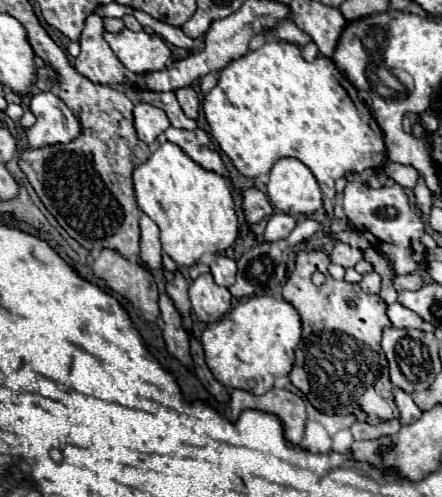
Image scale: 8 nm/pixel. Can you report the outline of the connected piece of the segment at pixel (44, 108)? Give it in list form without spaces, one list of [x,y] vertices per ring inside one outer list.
[[[51,91],[33,95],[31,111],[37,117],[35,125],[27,129],[27,139],[33,149],[55,143],[69,143],[81,131],[79,121],[71,109]]]

